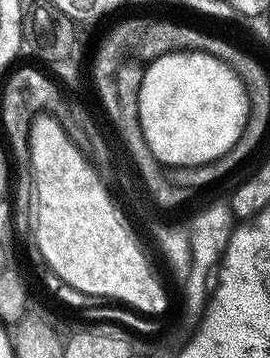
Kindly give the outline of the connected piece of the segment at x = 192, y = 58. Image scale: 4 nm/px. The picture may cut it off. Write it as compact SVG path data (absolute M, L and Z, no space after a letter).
M200 52L169 53L148 65L143 79L143 122L144 129L150 132L150 142L147 143L147 147L149 147L150 151L154 154L155 160L163 166L203 165L204 163L214 161L220 155L227 153L240 139L241 133L246 127L246 119L252 112L250 98L246 96L246 88L242 86L242 80L239 79L238 74L235 73L230 66L225 65L219 57L213 57L207 53Z

